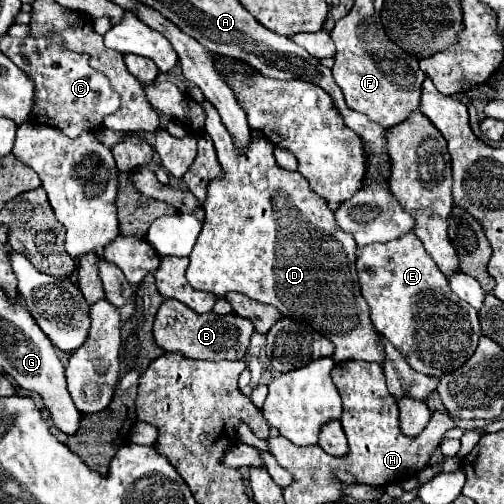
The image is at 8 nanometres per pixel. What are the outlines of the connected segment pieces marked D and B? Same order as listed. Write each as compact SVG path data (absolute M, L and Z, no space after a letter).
M205 101L203 107L207 111L205 131L215 143L215 151L219 163L225 169L225 175L223 179L211 183L207 189L207 203L203 205L203 229L189 255L189 285L199 291L215 293L217 297L223 297L229 291L237 291L255 301L277 307L283 317L291 315L299 321L303 317L311 327L315 327L335 345L335 363L349 359L383 363L383 345L377 339L375 327L371 327L369 307L359 291L355 275L357 245L353 235L337 227L333 211L327 207L327 201L315 191L311 191L303 175L299 175L297 171L289 173L277 165L273 157L273 145L267 143L265 137L249 143L245 151L239 151L237 147L233 147L233 139L227 133L223 121L219 119L215 107L211 107L209 101Z
M177 299L163 301L153 325L153 337L159 343L159 347L163 347L165 351L181 351L185 357L205 359L205 361L243 359L249 347L251 333L253 333L251 319L239 317L235 313L215 315L213 311L199 315Z

